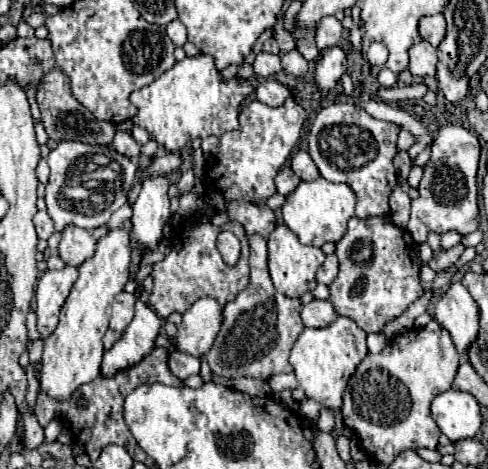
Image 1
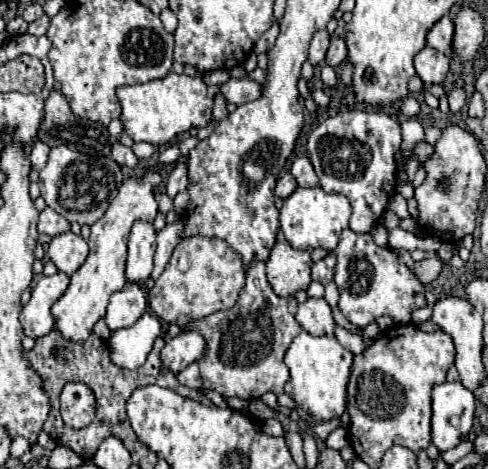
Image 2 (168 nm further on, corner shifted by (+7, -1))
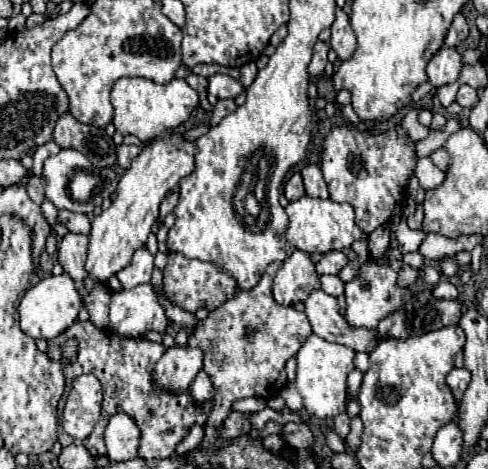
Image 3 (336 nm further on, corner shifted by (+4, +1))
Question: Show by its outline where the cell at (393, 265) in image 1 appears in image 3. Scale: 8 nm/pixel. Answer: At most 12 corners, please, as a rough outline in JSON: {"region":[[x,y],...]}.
{"region":[[374,261],[346,283],[346,321],[376,329],[408,299]]}

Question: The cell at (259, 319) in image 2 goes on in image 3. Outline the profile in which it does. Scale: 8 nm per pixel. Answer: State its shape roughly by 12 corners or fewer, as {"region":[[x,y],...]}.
{"region":[[272,263],[188,339],[214,383],[208,427],[270,399],[312,333]]}

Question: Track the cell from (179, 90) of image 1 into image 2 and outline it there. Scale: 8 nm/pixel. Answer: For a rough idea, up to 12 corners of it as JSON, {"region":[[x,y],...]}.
{"region":[[201,75],[117,89],[133,141],[163,145],[213,119]]}

